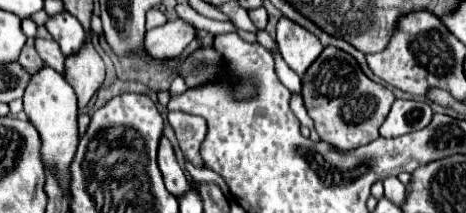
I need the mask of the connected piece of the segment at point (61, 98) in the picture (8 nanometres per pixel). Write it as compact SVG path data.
M43 66L39 72L35 72L25 88L23 94L23 104L29 120L37 126L41 140L43 140L43 164L55 158L59 162L59 178L63 178L63 188L67 190L69 182L69 170L67 166L71 164L71 158L75 154L75 146L79 142L79 132L77 132L77 98L73 88L65 82L65 78L55 72L51 66Z

